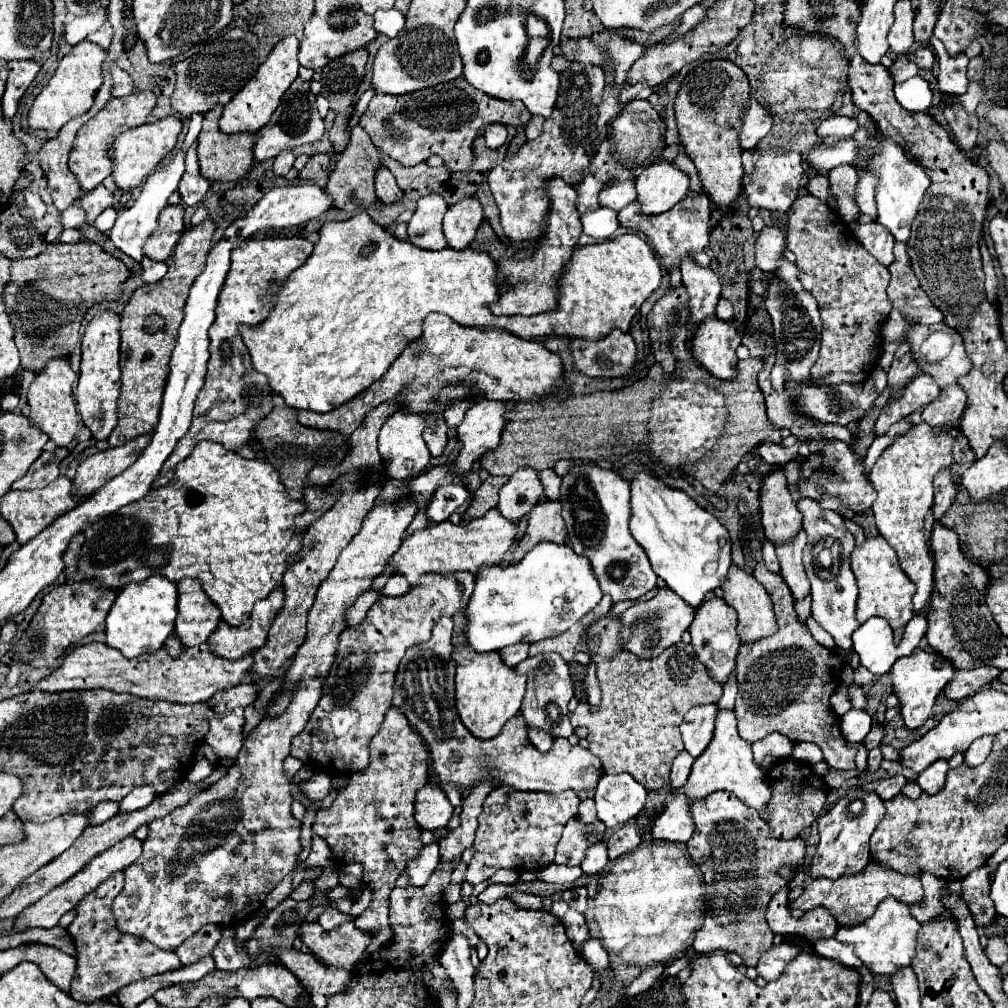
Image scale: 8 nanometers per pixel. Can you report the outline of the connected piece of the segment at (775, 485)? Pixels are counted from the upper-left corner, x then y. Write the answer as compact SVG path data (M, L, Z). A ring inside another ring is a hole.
M782 468L770 472L760 482L760 522L766 540L772 544L790 542L802 528L802 514L786 488Z

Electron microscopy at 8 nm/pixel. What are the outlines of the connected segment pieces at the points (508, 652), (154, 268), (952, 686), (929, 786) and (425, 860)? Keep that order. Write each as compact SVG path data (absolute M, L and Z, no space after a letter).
M520 642L520 644L516 644L516 646L506 646L506 648L500 652L500 656L502 656L502 662L504 662L504 664L508 664L510 668L514 668L518 662L522 662L522 660L528 658L528 644Z
M144 258L142 262L142 280L144 282L158 282L164 278L168 266L164 262L156 262L156 260L150 260L150 258Z
M980 666L974 670L956 670L952 680L948 682L948 686L944 686L944 696L948 700L960 702L960 700L976 694L980 688L984 688L992 680L996 680L998 674L1000 674L1000 670L992 668L992 666Z
M936 760L916 778L916 784L928 794L936 794L936 792L940 792L940 788L946 782L946 772L948 772L948 762Z
M428 844L422 848L420 856L414 858L412 862L408 862L406 872L410 876L410 882L414 886L424 886L424 882L428 882L432 870L436 868L440 856L438 856L438 844Z

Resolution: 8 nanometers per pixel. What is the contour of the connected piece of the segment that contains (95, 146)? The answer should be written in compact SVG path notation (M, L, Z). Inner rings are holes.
M146 90L146 92L134 92L130 96L122 96L122 98L112 98L94 118L90 118L80 130L78 136L74 140L74 148L70 152L70 160L68 160L68 168L72 170L72 174L78 178L80 186L84 192L94 190L98 184L102 184L102 180L106 176L112 174L112 160L110 160L110 148L112 142L118 134L122 134L128 128L136 128L146 124L152 108L156 104L156 96L154 92Z

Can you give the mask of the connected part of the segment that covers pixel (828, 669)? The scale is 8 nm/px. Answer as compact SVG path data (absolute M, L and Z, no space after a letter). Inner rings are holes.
M754 526L746 532L746 540L750 544L750 552L758 556L758 568L754 568L756 580L764 586L764 590L772 598L774 616L778 622L778 630L774 636L764 640L756 640L752 644L742 644L738 652L738 696L734 714L738 718L740 736L754 744L766 738L772 732L780 732L788 736L794 744L812 742L824 752L824 760L836 770L854 770L854 748L846 748L846 740L840 732L840 718L836 718L830 696L842 684L840 672L844 660L838 652L828 650L818 644L814 636L808 632L806 624L798 620L794 610L794 598L780 574L772 574L764 562L758 534Z

